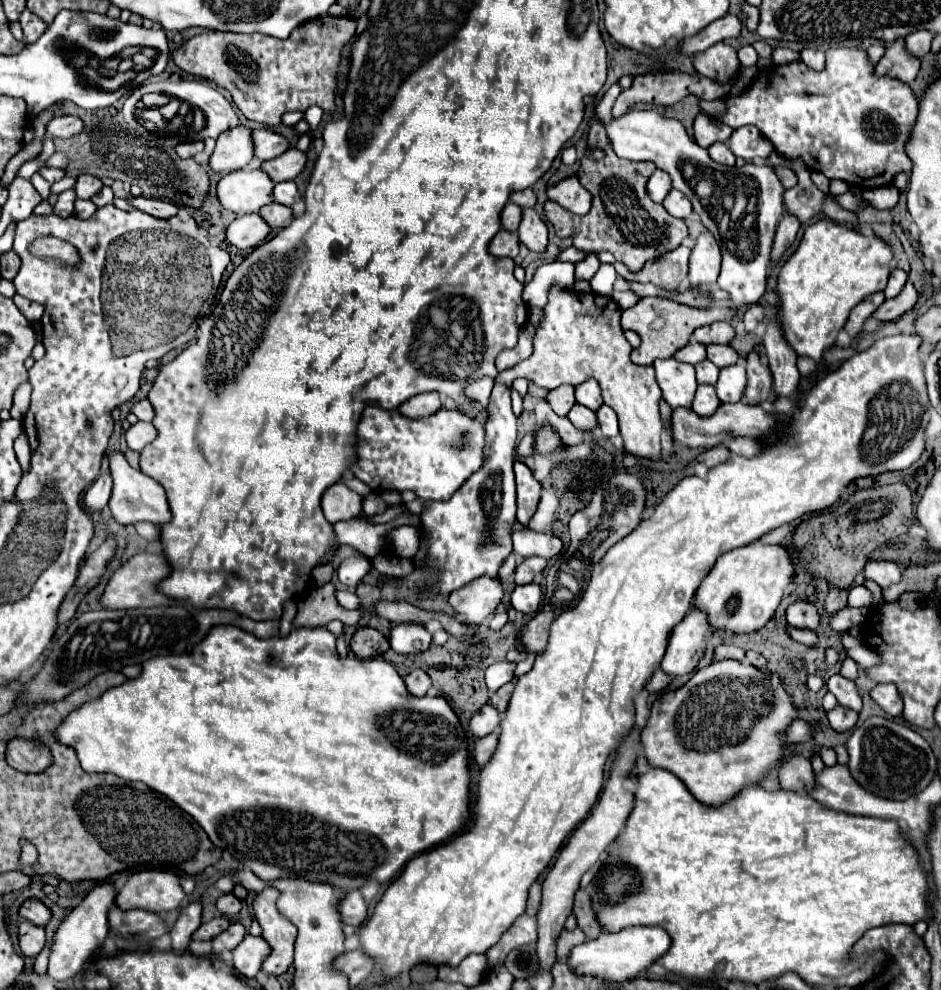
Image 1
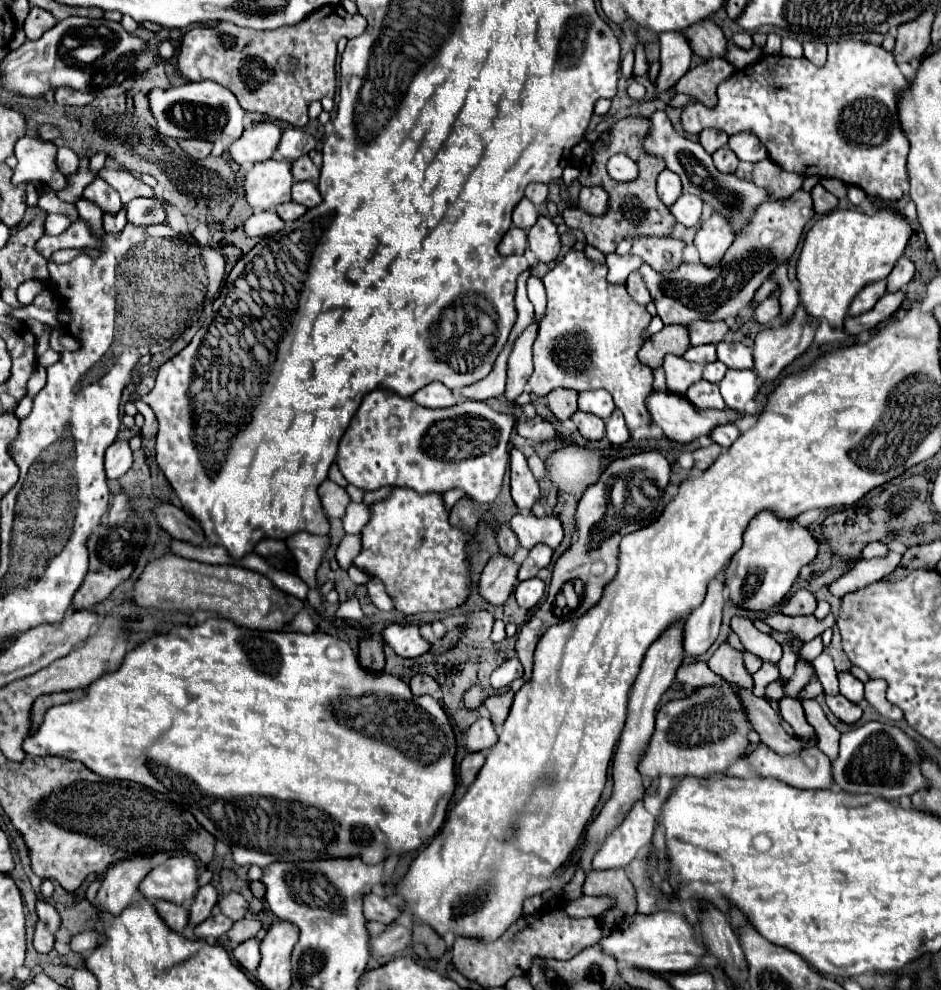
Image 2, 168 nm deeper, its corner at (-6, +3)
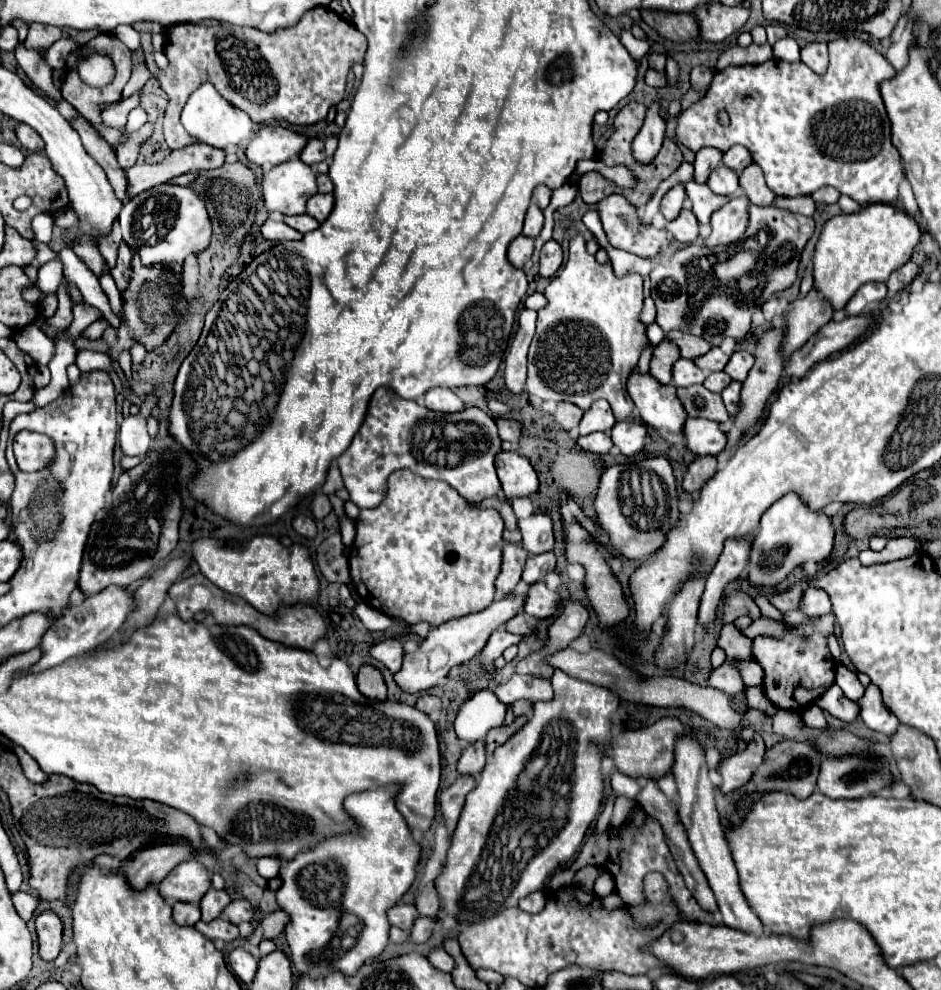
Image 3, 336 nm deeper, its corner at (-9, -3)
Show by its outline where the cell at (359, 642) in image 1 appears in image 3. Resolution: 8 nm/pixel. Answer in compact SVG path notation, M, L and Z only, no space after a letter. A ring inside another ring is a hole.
M364 665L356 677L358 691L372 701L386 701L386 685L378 669Z

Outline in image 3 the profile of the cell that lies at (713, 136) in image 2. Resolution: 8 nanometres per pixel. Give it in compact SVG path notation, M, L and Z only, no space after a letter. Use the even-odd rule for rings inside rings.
M704 147L702 151L698 151L694 161L694 181L706 183L710 173L720 165L720 159L722 159L722 153L714 151L712 147Z

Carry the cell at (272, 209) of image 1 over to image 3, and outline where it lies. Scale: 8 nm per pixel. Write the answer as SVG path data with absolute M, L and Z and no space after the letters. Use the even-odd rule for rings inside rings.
M304 213L304 215L284 217L284 223L286 223L286 225L290 225L292 229L300 231L300 233L308 233L308 231L314 231L314 229L318 229L318 227L320 227L320 223L318 223L312 215L308 215L308 213Z

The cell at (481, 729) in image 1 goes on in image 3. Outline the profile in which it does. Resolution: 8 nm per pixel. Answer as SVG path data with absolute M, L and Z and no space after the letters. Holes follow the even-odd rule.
M476 741L472 745L468 745L468 749L462 753L460 761L458 761L458 775L478 775L484 769L486 763L486 753L484 753L484 743Z

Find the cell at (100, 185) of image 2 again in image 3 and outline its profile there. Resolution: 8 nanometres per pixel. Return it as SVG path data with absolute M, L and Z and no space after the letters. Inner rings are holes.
M114 223L114 231L110 233L110 239L102 239L102 243L98 243L98 251L104 257L106 265L110 269L114 269L116 259L118 259L118 247L122 243L122 233L120 233L120 225Z

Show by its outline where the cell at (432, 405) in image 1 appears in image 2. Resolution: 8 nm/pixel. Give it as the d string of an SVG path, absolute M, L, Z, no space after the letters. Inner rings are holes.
M437 381L419 389L411 399L423 407L429 407L429 409L453 407L457 403L457 397L443 383L437 383Z

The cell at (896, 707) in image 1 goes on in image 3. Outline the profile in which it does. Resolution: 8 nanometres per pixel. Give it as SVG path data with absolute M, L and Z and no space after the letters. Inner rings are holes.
M868 685L864 697L858 701L860 707L860 717L864 721L864 725L872 731L884 733L884 735L892 735L898 729L898 719L894 713L890 713L890 709L884 705L882 701L882 693L876 685Z

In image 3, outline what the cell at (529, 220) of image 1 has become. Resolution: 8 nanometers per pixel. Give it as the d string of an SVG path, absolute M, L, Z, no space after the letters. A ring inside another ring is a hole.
M550 239L540 251L540 277L552 277L560 265L562 265L562 249L554 239Z

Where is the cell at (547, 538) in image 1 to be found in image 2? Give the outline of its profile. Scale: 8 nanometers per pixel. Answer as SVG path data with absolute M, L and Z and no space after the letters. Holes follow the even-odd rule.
M517 513L511 519L511 529L525 549L535 547L537 543L557 549L563 541L563 527L557 517L535 517L531 513Z

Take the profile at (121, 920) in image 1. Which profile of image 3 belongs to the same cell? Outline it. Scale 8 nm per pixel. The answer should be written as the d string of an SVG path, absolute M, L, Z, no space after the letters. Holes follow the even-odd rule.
M174 903L174 919L178 925L196 925L200 921L200 907L196 903Z

